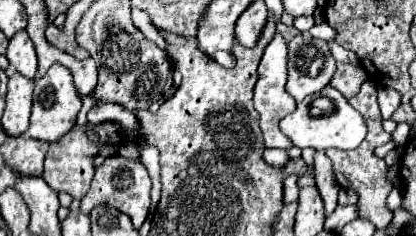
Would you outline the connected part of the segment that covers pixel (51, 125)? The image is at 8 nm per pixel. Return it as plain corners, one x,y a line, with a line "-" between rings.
54,63
44,77
36,79
32,117
30,117
30,127
26,131
28,137
48,141
48,143
58,141
66,131
70,131
74,127
80,107
82,107
82,97
78,95
70,69
66,69
60,63

